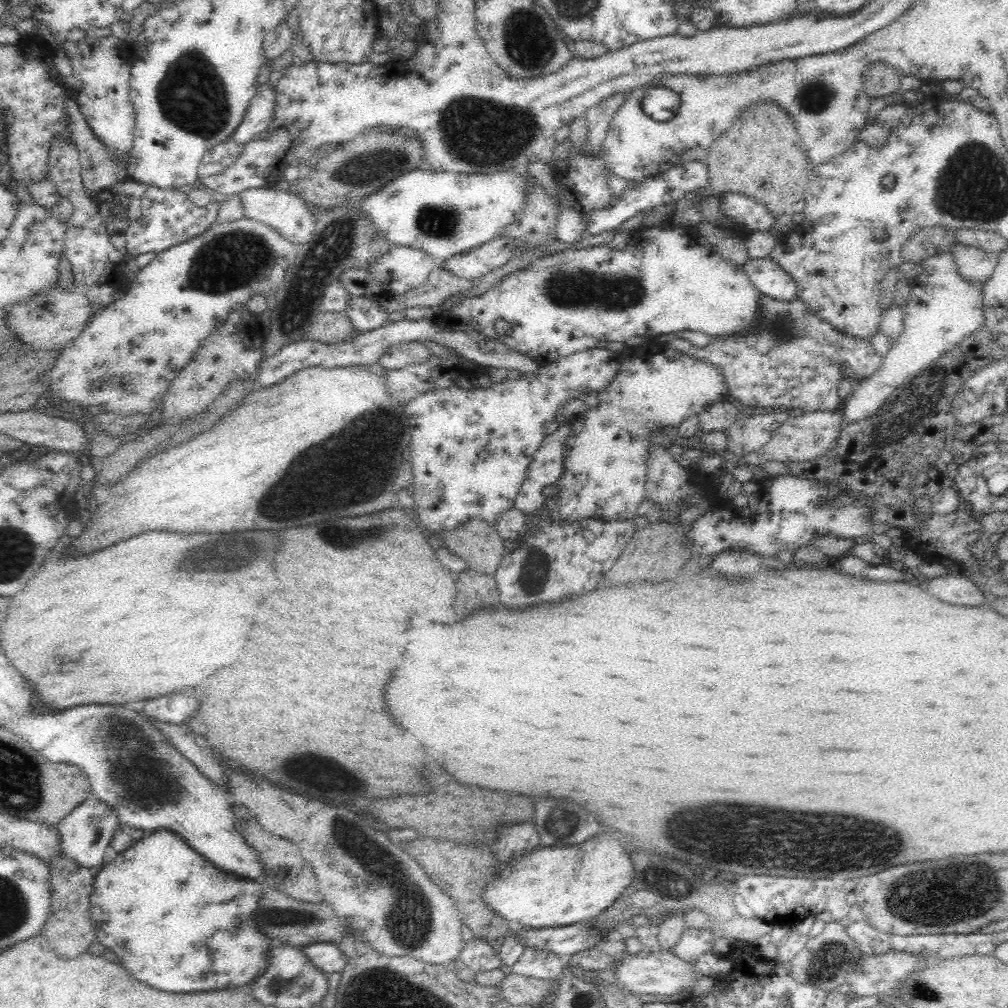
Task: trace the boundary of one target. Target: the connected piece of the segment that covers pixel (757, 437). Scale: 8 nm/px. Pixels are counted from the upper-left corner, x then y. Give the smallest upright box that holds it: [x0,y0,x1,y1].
[725,408,793,458]

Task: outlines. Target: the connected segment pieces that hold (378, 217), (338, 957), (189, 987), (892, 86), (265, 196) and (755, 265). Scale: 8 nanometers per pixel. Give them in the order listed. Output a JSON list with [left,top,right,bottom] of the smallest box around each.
[[360,170,527,263],[302,943,348,976],[90,830,272,992],[864,63,901,99],[236,186,316,246],[742,257,797,302]]

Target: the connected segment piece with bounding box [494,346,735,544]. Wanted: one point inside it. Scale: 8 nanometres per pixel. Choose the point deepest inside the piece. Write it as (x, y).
(605, 468)

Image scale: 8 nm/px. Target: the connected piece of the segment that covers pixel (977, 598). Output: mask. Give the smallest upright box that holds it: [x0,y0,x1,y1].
[928,574,984,606]

